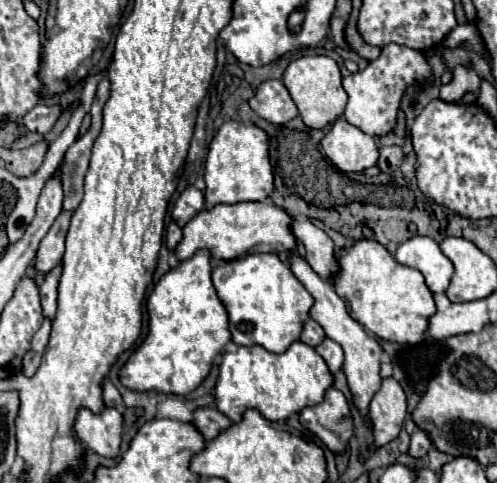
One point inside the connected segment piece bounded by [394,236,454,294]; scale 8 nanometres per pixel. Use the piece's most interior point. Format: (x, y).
(422, 253)

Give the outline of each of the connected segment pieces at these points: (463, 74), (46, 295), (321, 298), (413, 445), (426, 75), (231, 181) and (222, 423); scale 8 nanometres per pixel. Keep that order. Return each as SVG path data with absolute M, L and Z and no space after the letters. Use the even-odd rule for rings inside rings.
M456 66L454 68L454 78L450 84L440 88L440 98L446 102L460 102L464 94L468 92L478 92L480 90L480 78L478 74L468 68L468 66Z
M58 264L54 270L50 270L46 274L46 280L40 286L40 294L42 294L42 310L44 316L54 318L56 314L56 298L58 298L58 282L60 282L60 270L62 264Z
M292 254L288 258L288 266L290 266L292 274L302 282L302 286L314 296L314 306L310 308L310 318L316 320L324 328L324 332L326 332L328 338L332 338L336 344L342 346L342 350L344 350L344 374L348 378L348 386L352 390L354 404L362 412L362 416L366 416L366 422L370 424L368 406L370 406L370 400L372 400L372 396L376 394L376 390L380 388L380 382L382 382L382 378L380 378L380 356L382 356L382 348L380 348L378 340L372 340L366 334L366 330L348 314L344 300L334 292L332 284L326 278L320 278L308 266L308 262L302 256Z
M416 430L412 436L410 436L410 448L408 448L408 454L412 456L412 458L422 458L422 456L426 456L428 454L428 450L432 448L432 446L428 446L428 436L422 432L422 430Z
M400 44L384 46L382 54L376 60L372 60L366 66L366 70L342 78L342 86L348 94L344 118L370 136L382 136L382 134L392 132L404 88L408 84L414 84L414 78L424 80L424 82L432 80L432 70L428 66L426 56L420 50L412 50Z
M228 120L220 126L218 134L210 142L206 156L206 208L216 204L236 204L246 200L264 202L274 190L274 170L270 164L270 138L268 134L254 126L242 124L238 120Z
M206 406L206 408L194 410L190 424L194 424L194 428L204 436L204 440L210 442L212 438L218 436L218 432L230 426L230 420L224 414L220 414L216 408Z

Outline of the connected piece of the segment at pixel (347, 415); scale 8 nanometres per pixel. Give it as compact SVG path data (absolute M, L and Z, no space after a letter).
M334 386L326 390L320 404L300 410L300 424L320 438L334 454L342 454L346 450L354 432L350 404Z

